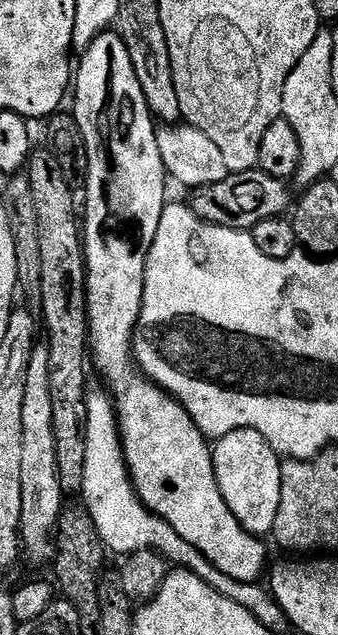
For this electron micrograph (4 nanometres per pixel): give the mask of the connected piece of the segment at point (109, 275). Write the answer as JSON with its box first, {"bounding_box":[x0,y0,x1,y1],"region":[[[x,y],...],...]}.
{"bounding_box":[71,31,266,582],"region":[[[116,31],[101,32],[90,42],[89,49],[86,50],[85,57],[81,60],[81,65],[78,68],[76,65],[75,68],[75,87],[71,92],[71,104],[72,100],[73,108],[71,108],[71,114],[77,120],[77,125],[85,139],[85,149],[87,150],[87,175],[84,177],[84,180],[86,180],[85,214],[83,210],[83,243],[86,272],[86,312],[89,315],[88,351],[91,353],[92,367],[94,369],[97,367],[101,371],[101,376],[106,380],[104,383],[107,385],[108,391],[111,393],[111,399],[117,409],[117,423],[121,429],[121,448],[125,452],[125,465],[129,468],[129,477],[133,479],[133,491],[136,492],[141,503],[153,515],[163,518],[171,526],[171,530],[175,530],[175,534],[179,534],[179,538],[183,538],[186,542],[191,542],[191,546],[195,546],[195,550],[202,552],[212,564],[219,566],[219,570],[223,570],[223,574],[227,574],[227,578],[235,578],[239,582],[260,581],[262,579],[260,577],[261,571],[265,568],[266,541],[251,535],[241,525],[239,518],[235,518],[235,514],[231,514],[227,502],[223,502],[223,494],[219,494],[219,486],[215,478],[213,450],[210,441],[201,433],[199,426],[195,426],[191,414],[187,414],[187,410],[174,396],[157,387],[153,381],[145,379],[133,358],[133,330],[137,327],[137,319],[141,313],[143,294],[145,293],[145,263],[149,257],[151,246],[155,242],[155,234],[159,234],[159,222],[163,218],[163,210],[167,203],[167,197],[165,197],[167,173],[163,166],[163,154],[159,154],[159,142],[157,141],[158,125],[153,119],[153,111],[147,106],[147,98],[143,94],[143,86],[139,86],[139,78],[135,78],[135,66],[131,62],[131,54],[127,54],[127,46],[123,42],[123,38],[117,35]]]}

